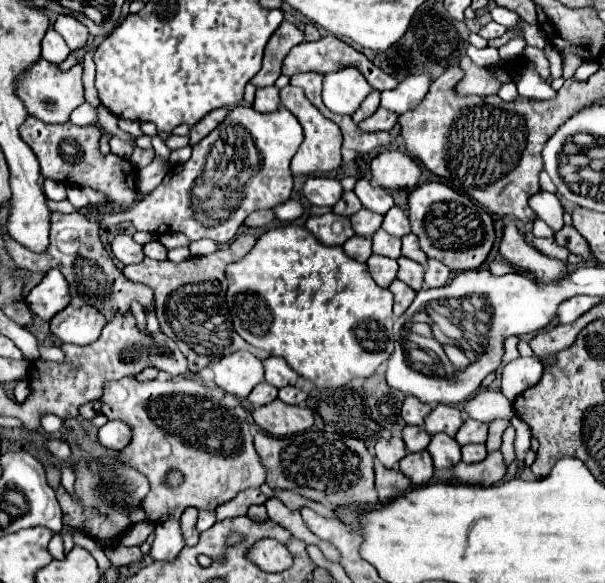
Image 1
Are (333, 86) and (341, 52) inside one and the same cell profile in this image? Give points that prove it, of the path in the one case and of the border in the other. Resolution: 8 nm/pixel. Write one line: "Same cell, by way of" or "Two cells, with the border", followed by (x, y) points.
Two cells, with the border (324, 75), (343, 70), (347, 67), (356, 67), (362, 72), (364, 78), (366, 78), (368, 84), (373, 89)

